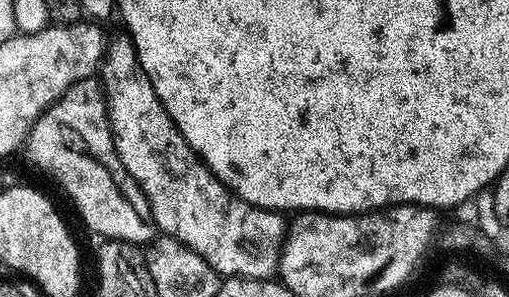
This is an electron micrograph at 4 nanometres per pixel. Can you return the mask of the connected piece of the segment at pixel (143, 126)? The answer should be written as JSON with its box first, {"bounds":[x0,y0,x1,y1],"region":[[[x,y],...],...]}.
{"bounds":[101,34,289,277],"region":[[[120,34],[108,43],[101,65],[101,83],[107,93],[107,116],[111,119],[115,149],[125,170],[147,195],[156,229],[205,258],[220,277],[274,277],[289,227],[288,221],[283,221],[284,213],[245,202],[213,175],[185,142],[165,106],[161,106],[161,98],[153,90],[153,82],[145,74],[130,36]]]}

